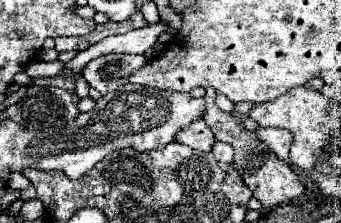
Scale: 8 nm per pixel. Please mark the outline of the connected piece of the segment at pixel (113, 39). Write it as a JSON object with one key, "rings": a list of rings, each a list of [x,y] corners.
{"rings":[[[159,20],[159,22],[155,22],[155,24],[149,24],[149,26],[141,28],[141,30],[131,30],[131,32],[127,32],[127,34],[123,34],[123,36],[107,36],[107,38],[99,40],[97,44],[89,46],[87,50],[79,52],[79,54],[77,54],[71,62],[67,62],[65,66],[67,66],[73,74],[81,74],[83,66],[85,66],[89,60],[93,60],[93,58],[97,58],[97,56],[101,56],[101,54],[109,54],[109,52],[119,52],[119,54],[143,54],[145,50],[149,50],[149,48],[157,42],[157,38],[159,38],[167,28],[169,28],[169,24],[163,22],[163,20]]]}

